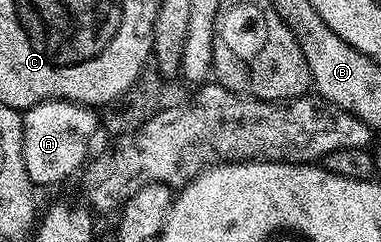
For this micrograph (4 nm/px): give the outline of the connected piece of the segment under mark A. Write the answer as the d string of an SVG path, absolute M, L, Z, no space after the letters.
M42 101L38 105L22 113L22 130L24 131L24 167L28 171L28 179L35 187L42 185L58 185L65 177L81 170L87 164L86 152L90 149L90 140L94 132L99 132L100 117L91 106L78 105L74 101Z

